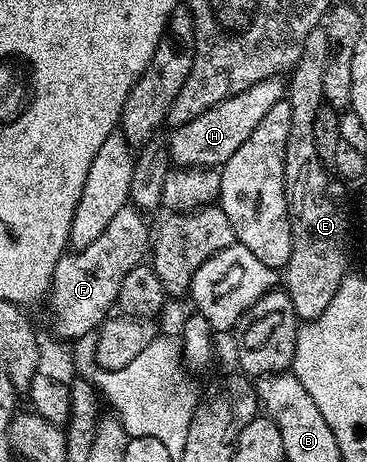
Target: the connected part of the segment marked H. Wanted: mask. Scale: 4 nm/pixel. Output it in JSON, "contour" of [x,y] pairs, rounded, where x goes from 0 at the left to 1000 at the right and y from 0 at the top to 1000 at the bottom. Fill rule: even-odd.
{"contour":[[[752,165],[725,169],[678,190],[668,199],[646,199],[548,242],[526,260],[504,268],[474,275],[460,290],[460,331],[466,348],[477,359],[569,359],[578,364],[605,361],[610,351],[678,303],[678,292],[689,288],[689,277],[711,268],[711,258],[722,253],[733,234],[744,225],[774,219],[777,177],[768,167]]]}

